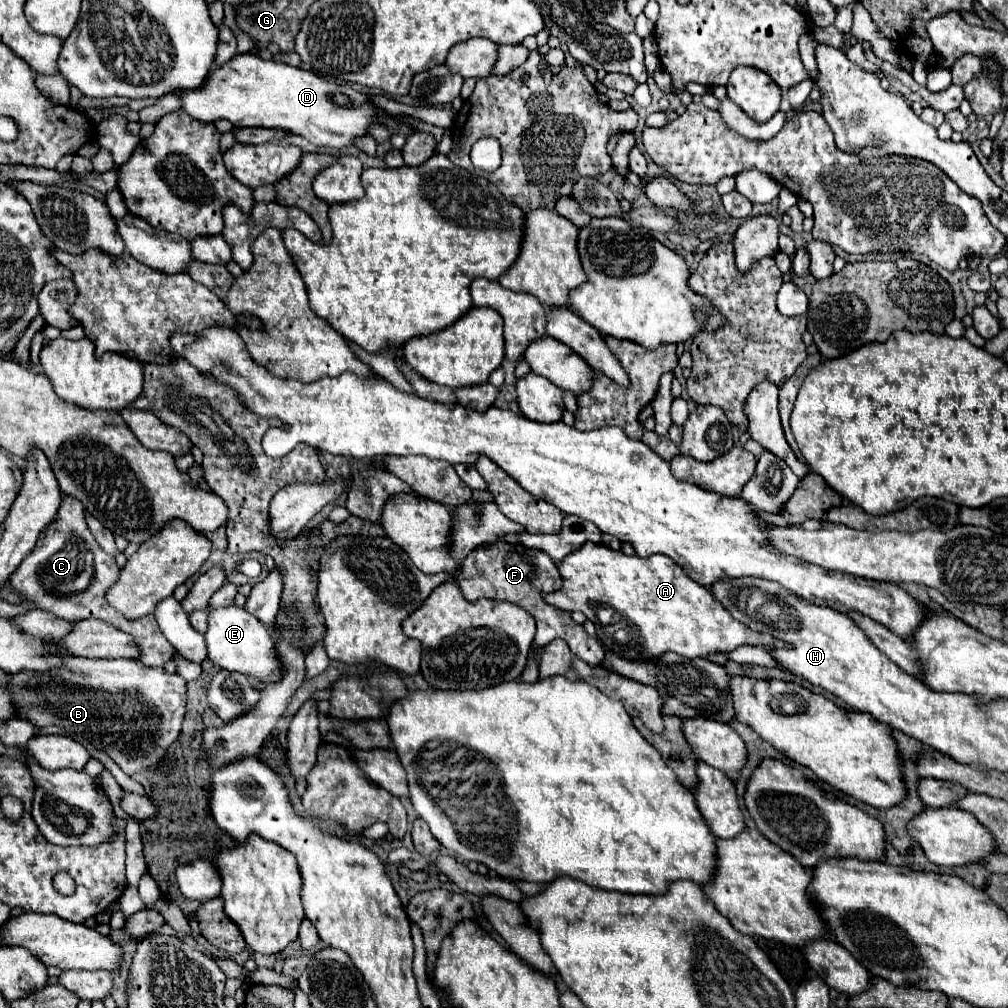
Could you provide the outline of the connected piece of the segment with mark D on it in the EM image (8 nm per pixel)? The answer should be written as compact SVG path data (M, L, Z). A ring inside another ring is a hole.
M247 52L233 56L227 64L211 70L205 82L195 90L175 92L181 100L181 110L199 122L229 120L235 128L281 128L291 134L307 136L317 146L343 148L357 136L367 134L371 122L377 122L367 96L351 86L339 86L323 80L313 72L293 68L285 62L263 60Z

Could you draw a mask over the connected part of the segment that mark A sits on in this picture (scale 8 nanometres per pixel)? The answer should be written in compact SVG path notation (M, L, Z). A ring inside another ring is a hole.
M585 542L581 548L571 552L563 562L557 564L557 570L563 578L561 590L555 590L551 594L545 594L545 600L561 610L567 612L583 612L595 626L597 626L597 638L609 648L621 648L621 642L615 642L613 634L627 634L625 646L627 650L613 650L619 654L631 654L631 650L643 654L643 656L659 656L663 652L675 652L685 658L705 658L707 654L713 652L731 652L737 646L743 644L753 644L753 646L775 646L775 638L765 632L755 632L747 624L741 624L735 620L719 602L713 600L711 592L693 582L681 566L677 566L671 558L663 554L655 554L649 558L639 558L639 556L627 556L621 550L611 550L605 544L591 544ZM599 608L609 608L613 612L609 622L601 622L597 616Z

